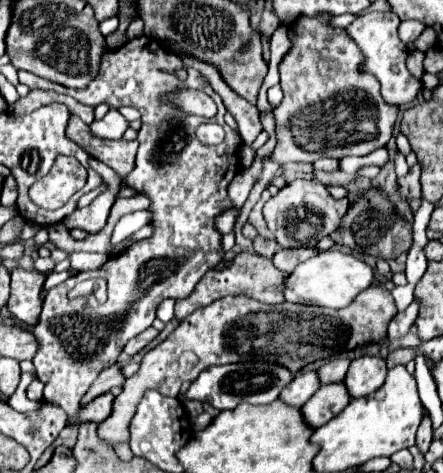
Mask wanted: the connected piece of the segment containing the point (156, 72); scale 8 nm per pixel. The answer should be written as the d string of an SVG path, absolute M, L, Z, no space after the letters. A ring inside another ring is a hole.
M140 36L118 50L108 50L102 58L98 78L86 90L72 90L52 84L36 74L18 70L20 82L28 88L52 88L88 106L98 106L102 102L108 102L112 108L134 106L142 114L136 168L132 174L124 176L122 182L128 188L134 188L138 194L150 198L152 204L148 210L152 212L150 226L154 226L154 236L132 244L128 252L112 254L102 268L72 274L66 282L48 290L40 322L34 326L34 336L40 340L40 350L32 362L40 382L44 382L44 400L60 406L68 416L78 412L80 400L88 392L90 384L104 368L116 362L124 344L144 328L152 326L158 304L166 298L186 298L200 278L224 260L220 242L222 234L216 230L214 218L232 208L226 188L240 168L240 136L236 130L226 126L226 108L222 98L212 90L210 82L194 68L186 68L188 78L186 82L180 82L172 76L172 70L176 68L184 68L178 54L168 50L156 38ZM180 84L192 84L192 90L210 94L210 98L218 104L218 114L210 122L224 126L226 138L222 144L204 146L196 138L196 128L208 122L206 118L186 114L176 110L174 104L162 102L162 94L184 90ZM100 276L108 280L108 300L104 304L88 298L70 300L66 296L76 282Z

